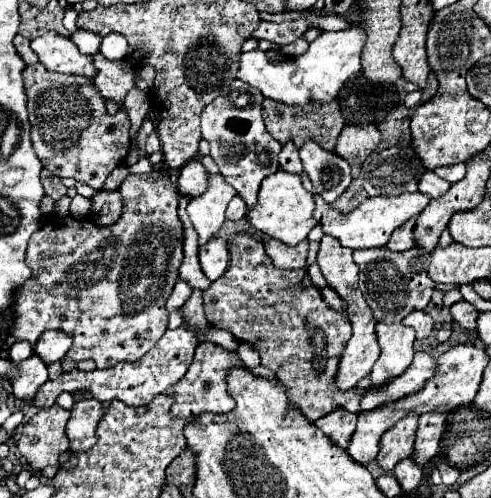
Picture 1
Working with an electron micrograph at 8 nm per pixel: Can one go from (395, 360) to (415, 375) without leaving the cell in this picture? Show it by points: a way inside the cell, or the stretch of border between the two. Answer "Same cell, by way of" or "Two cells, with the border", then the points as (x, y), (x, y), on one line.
Two cells, with the border (371, 388), (383, 387), (383, 385), (387, 385), (395, 377), (402, 375), (413, 362), (414, 352)

